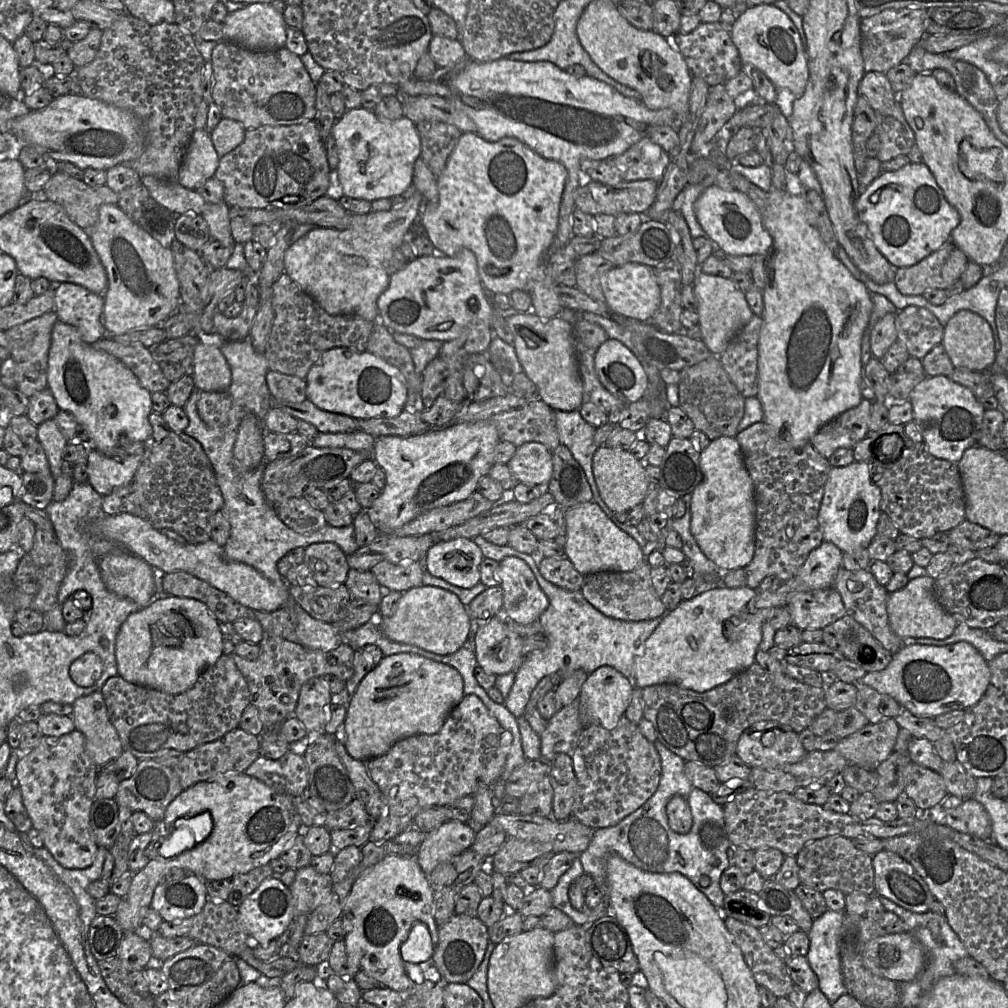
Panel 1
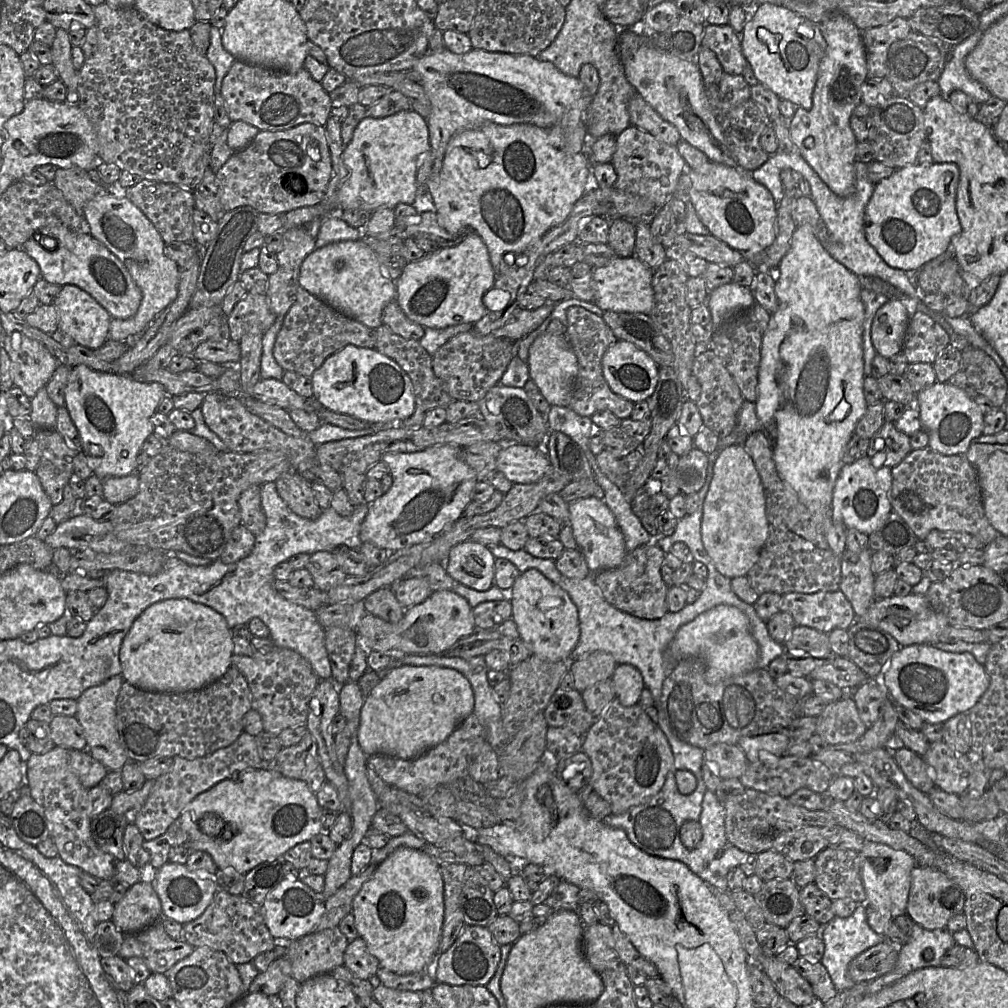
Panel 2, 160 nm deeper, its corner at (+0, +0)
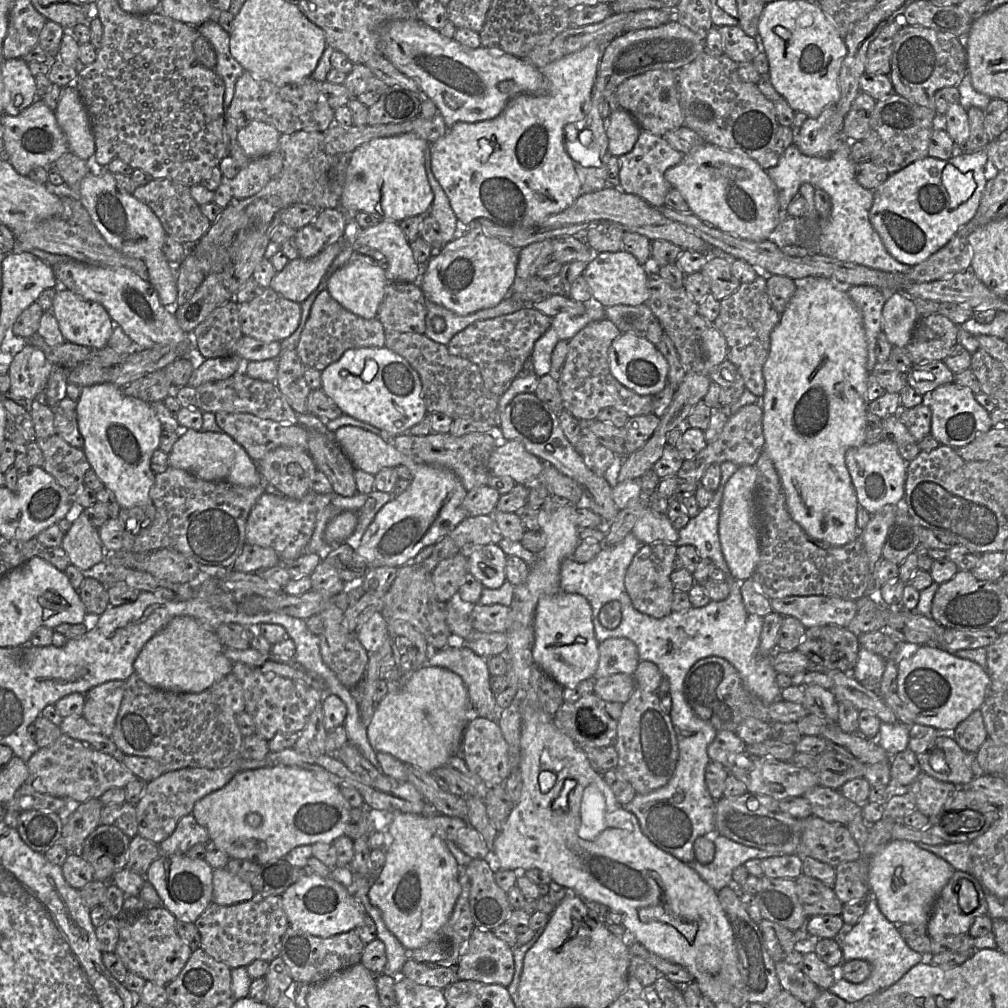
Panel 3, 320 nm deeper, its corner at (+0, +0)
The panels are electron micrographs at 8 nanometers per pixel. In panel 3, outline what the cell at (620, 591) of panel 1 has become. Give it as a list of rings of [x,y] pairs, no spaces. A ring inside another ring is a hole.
[[[675,543],[645,544],[634,556],[625,574],[625,588],[636,610],[654,618],[662,618],[672,612],[674,588],[671,582],[673,562],[676,558]]]

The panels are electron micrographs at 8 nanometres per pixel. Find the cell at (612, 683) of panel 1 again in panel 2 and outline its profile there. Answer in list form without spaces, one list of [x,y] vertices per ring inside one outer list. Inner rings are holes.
[[[618,664],[611,677],[615,699],[630,707],[638,703],[644,681],[640,671],[630,664]]]

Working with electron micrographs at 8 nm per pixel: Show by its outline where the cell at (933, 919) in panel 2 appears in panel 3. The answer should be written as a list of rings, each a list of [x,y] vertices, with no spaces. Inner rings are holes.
[[[956,870],[943,887],[938,896],[929,921],[926,924],[927,935],[933,941],[954,935],[968,934],[971,925],[977,917],[987,915],[988,906],[984,889],[979,881],[971,874]],[[966,879],[974,886],[978,894],[979,904],[977,908],[964,913],[958,905],[957,883]]]

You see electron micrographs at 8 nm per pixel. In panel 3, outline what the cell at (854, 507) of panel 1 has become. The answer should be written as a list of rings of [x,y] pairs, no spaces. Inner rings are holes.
[[[881,439],[872,445],[852,447],[846,452],[845,460],[858,503],[871,515],[904,498],[906,471],[910,462],[901,457],[895,442]]]

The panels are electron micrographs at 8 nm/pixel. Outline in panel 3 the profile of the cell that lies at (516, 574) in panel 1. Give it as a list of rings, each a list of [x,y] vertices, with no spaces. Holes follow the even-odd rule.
[[[559,591],[540,597],[534,617],[533,660],[563,688],[575,688],[583,680],[593,678],[599,662],[599,644],[594,631],[592,607],[584,596]]]

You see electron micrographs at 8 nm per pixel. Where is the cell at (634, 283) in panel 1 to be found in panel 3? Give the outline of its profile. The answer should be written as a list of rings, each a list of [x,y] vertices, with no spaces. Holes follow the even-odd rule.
[[[623,250],[594,253],[594,258],[588,262],[583,272],[593,300],[604,307],[646,304],[649,298],[648,274],[648,268],[640,264],[632,254]]]

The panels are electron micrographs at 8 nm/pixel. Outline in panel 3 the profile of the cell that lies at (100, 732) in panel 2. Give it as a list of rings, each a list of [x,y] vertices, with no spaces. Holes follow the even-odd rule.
[[[112,680],[100,684],[85,694],[83,717],[111,737],[124,697],[125,681]]]

